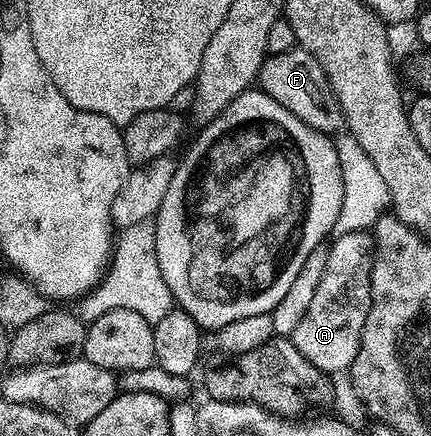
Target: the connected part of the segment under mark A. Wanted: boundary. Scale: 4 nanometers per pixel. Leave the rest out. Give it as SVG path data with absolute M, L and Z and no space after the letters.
M350 230L347 234L336 237L328 245L327 270L323 270L323 278L319 278L319 286L315 286L315 295L307 314L303 314L303 322L295 326L292 342L300 354L307 358L321 372L334 374L344 373L355 362L355 354L361 345L363 326L367 322L367 314L371 310L371 270L373 269L373 237L368 231Z

